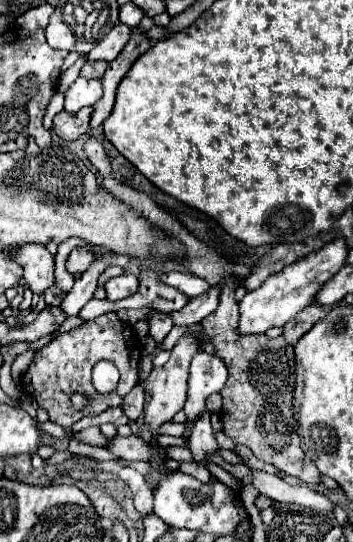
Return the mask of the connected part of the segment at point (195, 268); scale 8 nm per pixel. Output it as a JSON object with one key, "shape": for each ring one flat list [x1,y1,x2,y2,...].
{"shape":[[89,139,85,143,85,153,93,167,105,177,103,187,113,193,117,199,121,199,127,205,133,205,145,219,149,219,155,227,167,231,169,235,181,239,187,247,187,255,183,265,197,277,203,277,211,285,219,285,221,281,227,281,227,285,221,291,219,307,207,315,201,325,205,333,211,337,215,351,223,357,227,369,229,369,229,379,225,387,221,389,223,395,223,409,221,409,221,423,223,423,223,433,231,437,235,443,247,445,255,457,259,457,265,463,275,465,277,469,285,471,287,475,293,475,305,483,319,483,319,469,315,467,313,461,309,461,299,447,299,435,295,433,295,419,291,411,291,393,295,381,291,379,291,365,295,363,293,357,293,345,289,345,283,337,269,339,265,335,241,335,237,329,237,301,233,297,237,281,241,281,243,275,249,275,247,265,229,265,225,263,215,251,205,247,203,241,193,237,171,213,159,209,145,193,135,191,123,183,117,183,111,177,111,165,109,159,97,139]]}

